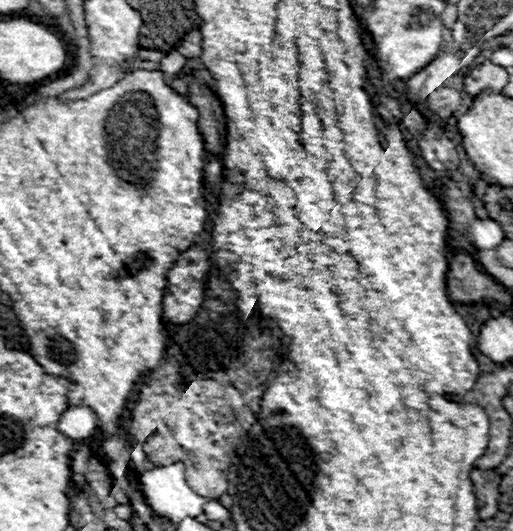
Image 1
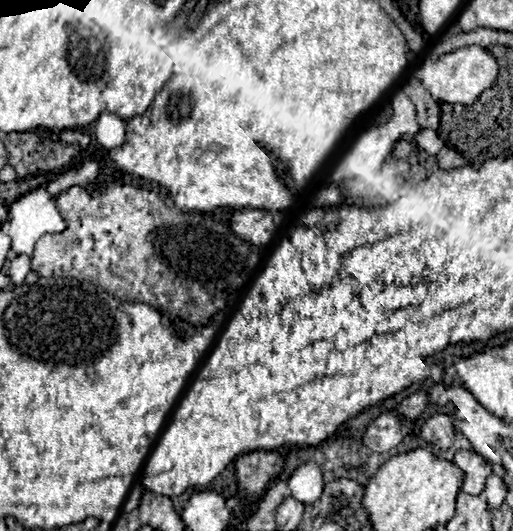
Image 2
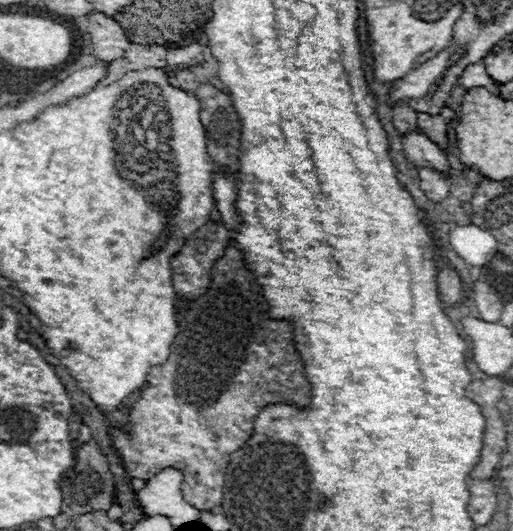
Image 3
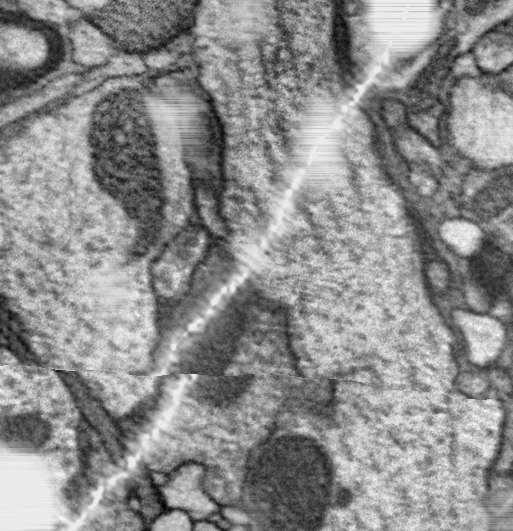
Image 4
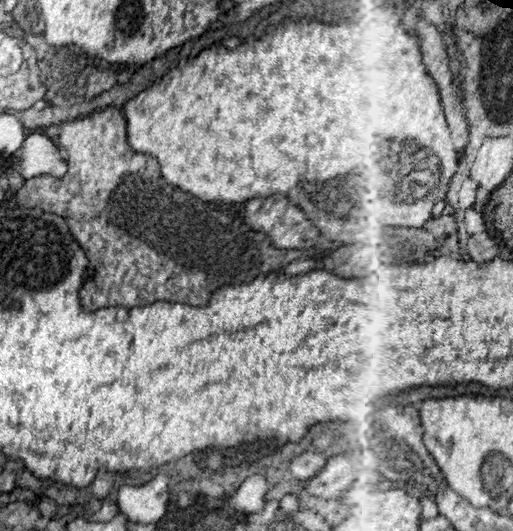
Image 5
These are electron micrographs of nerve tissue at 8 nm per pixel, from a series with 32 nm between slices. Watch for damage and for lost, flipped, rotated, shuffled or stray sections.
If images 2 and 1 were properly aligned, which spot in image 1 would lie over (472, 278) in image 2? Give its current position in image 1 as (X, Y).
(302, 56)

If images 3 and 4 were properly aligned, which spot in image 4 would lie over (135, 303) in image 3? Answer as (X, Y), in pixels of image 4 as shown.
(115, 309)

